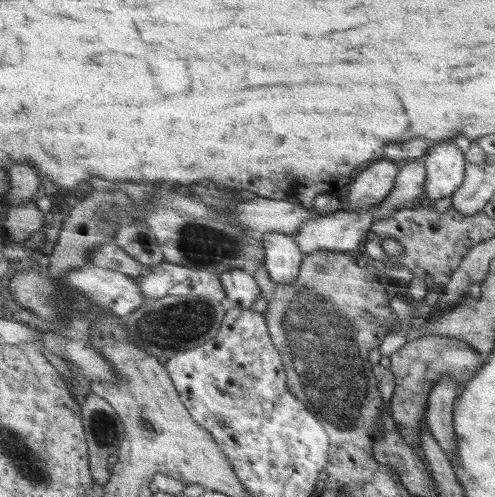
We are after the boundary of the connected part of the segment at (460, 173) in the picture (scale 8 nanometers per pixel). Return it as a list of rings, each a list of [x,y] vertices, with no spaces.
[[[453,140],[433,144],[422,161],[426,167],[422,197],[427,197],[432,203],[451,196],[465,180],[465,153]]]

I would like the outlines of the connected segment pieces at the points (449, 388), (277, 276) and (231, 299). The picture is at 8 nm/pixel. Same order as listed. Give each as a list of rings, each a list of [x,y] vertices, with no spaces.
[[[442,377],[433,384],[432,391],[429,392],[428,414],[425,416],[430,433],[450,462],[458,454],[456,433],[453,429],[453,412],[457,398],[457,382],[453,378]]]
[[[264,233],[261,239],[265,244],[267,275],[276,284],[292,284],[299,275],[304,256],[292,234]]]
[[[241,268],[225,272],[221,279],[227,292],[223,305],[228,311],[234,311],[235,308],[251,308],[254,301],[262,296],[253,274]]]

